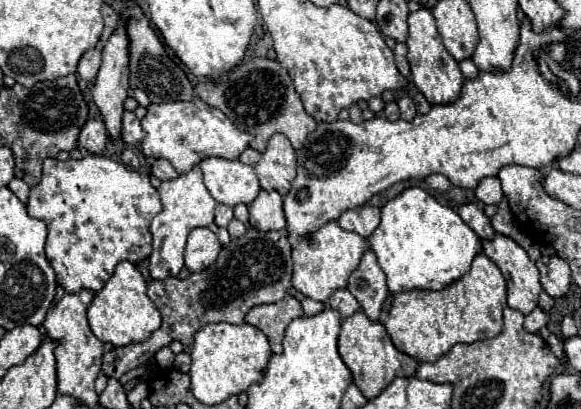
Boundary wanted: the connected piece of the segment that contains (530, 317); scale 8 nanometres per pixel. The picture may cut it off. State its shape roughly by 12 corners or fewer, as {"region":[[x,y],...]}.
{"region":[[536,307],[526,315],[524,329],[538,333],[548,323],[548,311]]}

